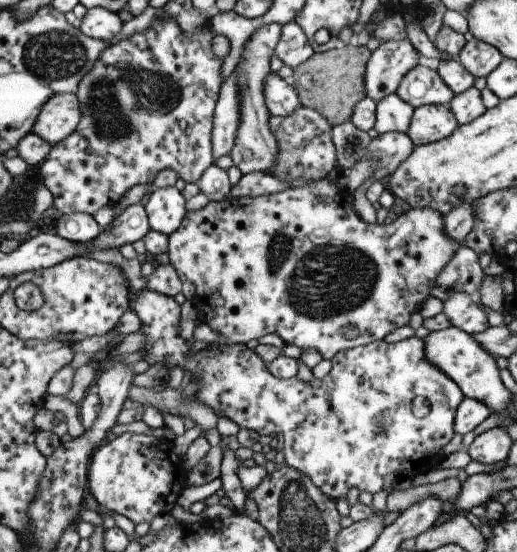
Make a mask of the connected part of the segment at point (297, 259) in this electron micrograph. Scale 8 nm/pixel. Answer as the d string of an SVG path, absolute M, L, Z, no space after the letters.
M325 177L320 180L315 180L309 185L304 185L302 187L297 188L288 188L282 192L278 192L275 194L269 195L260 195L253 196L252 198L244 199L244 198L234 198L228 195L219 201L208 201L201 209L191 210L186 212L179 224L179 227L168 235L168 250L166 251L167 257L169 260L169 264L171 267L174 267L176 271L177 277L179 281L189 281L189 283L193 284L195 287L195 296L191 300L193 307L196 309L197 313L197 322L205 323L208 325L213 331L219 333L219 339L214 342L209 343L209 346L215 344L218 346L219 344L245 344L249 339L257 339L258 337L263 337L263 335L267 335L267 333L275 333L277 337L280 337L285 344L296 345L301 350L306 349L315 349L315 351L319 352L322 359L330 360L337 352L348 350L349 348L354 348L355 346L362 346L368 344L372 341L383 340L383 337L388 333L391 333L397 327L403 327L403 325L408 325L409 317L414 312L417 312L422 301L425 301L425 298L428 295L427 288L432 284L433 278L436 273L439 273L439 270L451 259L453 252L456 250L457 246L463 245L464 241L461 244L455 244L452 240L450 240L443 233L442 226L442 215L437 213L435 210L429 208L411 208L410 210L399 215L394 221L385 224L368 224L363 222L361 218L355 213L352 208L352 197L351 194L340 192L337 187L330 183L330 181Z

